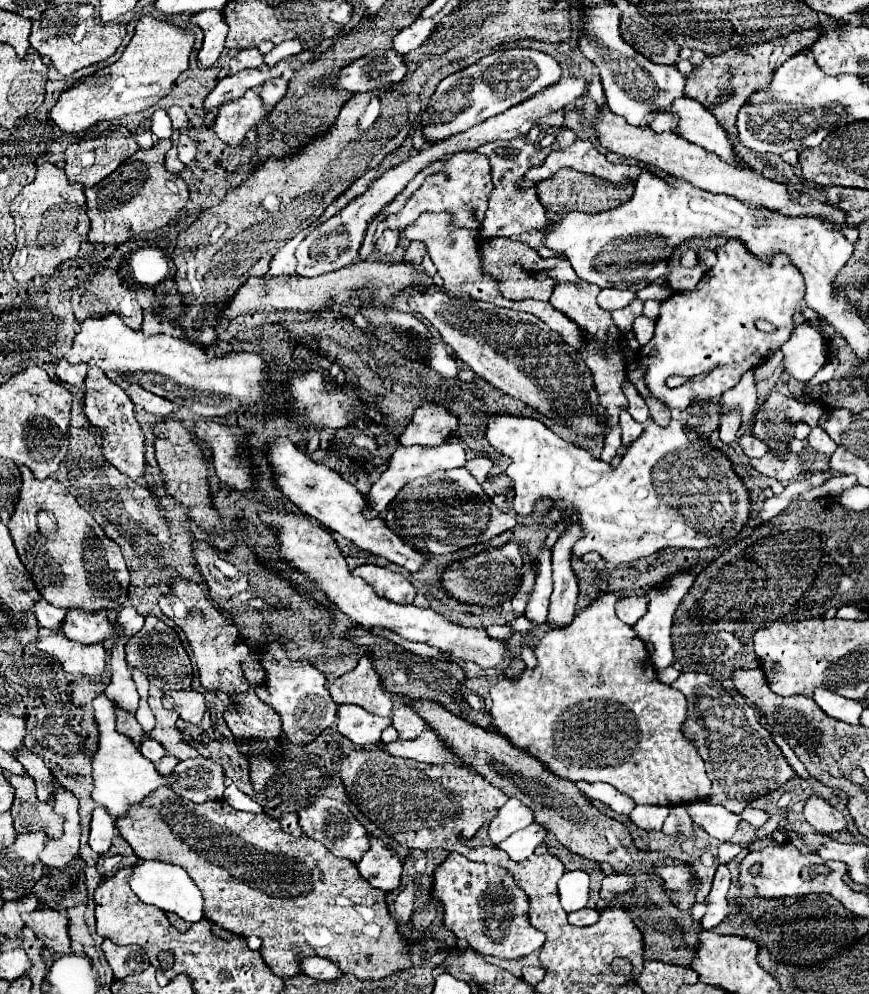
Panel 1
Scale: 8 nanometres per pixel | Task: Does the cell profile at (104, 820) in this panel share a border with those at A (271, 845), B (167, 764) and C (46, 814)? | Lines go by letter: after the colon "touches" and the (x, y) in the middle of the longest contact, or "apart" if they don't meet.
A: touches (117, 827)
B: apart
C: apart

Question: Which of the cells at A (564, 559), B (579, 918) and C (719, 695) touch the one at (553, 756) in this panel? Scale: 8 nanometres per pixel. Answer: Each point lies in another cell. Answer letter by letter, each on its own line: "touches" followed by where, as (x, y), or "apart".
A: touches (569, 623)
B: apart
C: touches (684, 732)

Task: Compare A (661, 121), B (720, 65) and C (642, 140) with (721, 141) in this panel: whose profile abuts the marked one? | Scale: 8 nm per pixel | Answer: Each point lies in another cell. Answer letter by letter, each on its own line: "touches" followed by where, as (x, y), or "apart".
A: touches (677, 118)
B: touches (712, 115)
C: touches (712, 152)

